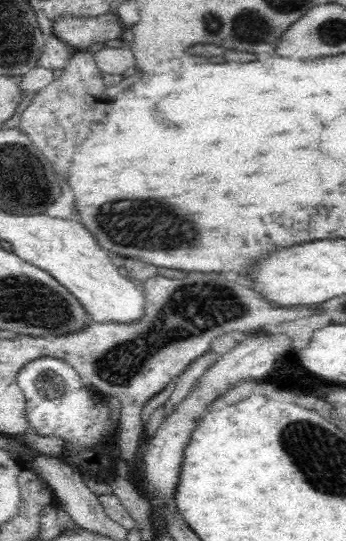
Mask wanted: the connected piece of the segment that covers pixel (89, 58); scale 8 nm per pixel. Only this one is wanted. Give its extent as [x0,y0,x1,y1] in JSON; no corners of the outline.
[21,49,108,180]

